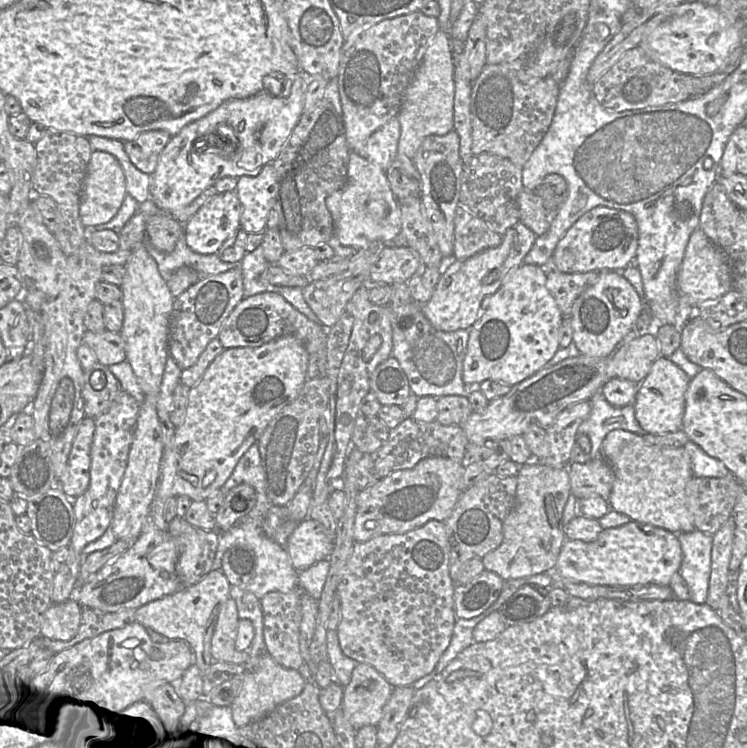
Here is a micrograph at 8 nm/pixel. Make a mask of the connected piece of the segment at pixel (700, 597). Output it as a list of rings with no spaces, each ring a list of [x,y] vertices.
[[[702,532],[676,534],[683,553],[679,574],[686,581],[690,600],[705,604],[711,573],[713,537]]]

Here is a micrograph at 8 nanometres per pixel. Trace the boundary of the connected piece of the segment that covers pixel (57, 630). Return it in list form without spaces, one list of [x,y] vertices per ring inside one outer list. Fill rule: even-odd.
[[[73,598],[51,605],[43,614],[40,634],[43,639],[69,641],[78,632],[82,606]]]

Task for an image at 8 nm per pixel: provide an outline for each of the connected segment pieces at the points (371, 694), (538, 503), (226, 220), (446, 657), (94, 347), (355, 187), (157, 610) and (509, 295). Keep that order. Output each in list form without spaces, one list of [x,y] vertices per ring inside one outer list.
[[[358,663],[355,666],[349,684],[343,689],[342,702],[344,713],[355,730],[363,726],[376,727],[378,725],[392,689],[393,687],[373,667],[363,663]]]
[[[531,460],[519,467],[516,477],[516,501],[503,523],[503,541],[498,548],[481,558],[485,569],[496,573],[504,581],[556,571],[559,553],[567,540],[562,523],[563,510],[571,495],[567,468],[553,468],[540,461]]]
[[[235,191],[218,193],[210,198],[183,224],[188,247],[199,254],[217,254],[223,243],[241,228],[241,211],[241,203]]]
[[[483,613],[482,615],[471,619],[457,618],[449,646],[441,655],[433,671],[414,682],[411,687],[418,690],[425,686],[429,681],[441,673],[445,667],[458,656],[459,653],[472,645],[475,642],[473,638],[473,630],[485,616],[485,613]]]
[[[86,331],[83,343],[91,349],[97,362],[106,367],[126,361],[124,341],[119,333]]]
[[[350,153],[347,182],[326,199],[334,223],[334,236],[344,246],[366,249],[374,242],[390,242],[401,233],[401,211],[390,188],[386,172],[377,165]]]
[[[211,570],[198,583],[183,586],[173,594],[151,601],[133,611],[136,622],[151,629],[168,640],[185,642],[193,653],[193,664],[202,675],[211,663],[211,641],[219,613],[230,598],[231,585],[220,570]]]
[[[523,263],[512,268],[500,288],[487,300],[487,307],[469,329],[469,340],[463,360],[463,380],[469,389],[478,389],[481,382],[492,380],[516,385],[544,368],[560,347],[559,332],[563,315],[547,288],[544,268]]]

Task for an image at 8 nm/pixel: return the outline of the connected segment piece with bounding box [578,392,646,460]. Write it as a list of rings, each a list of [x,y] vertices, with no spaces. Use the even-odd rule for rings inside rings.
[[[600,392],[596,393],[590,402],[592,405],[590,415],[579,426],[578,433],[589,437],[592,446],[590,456],[593,460],[603,458],[602,443],[612,430],[622,429],[641,436],[646,434],[635,417],[632,405],[613,406]]]

